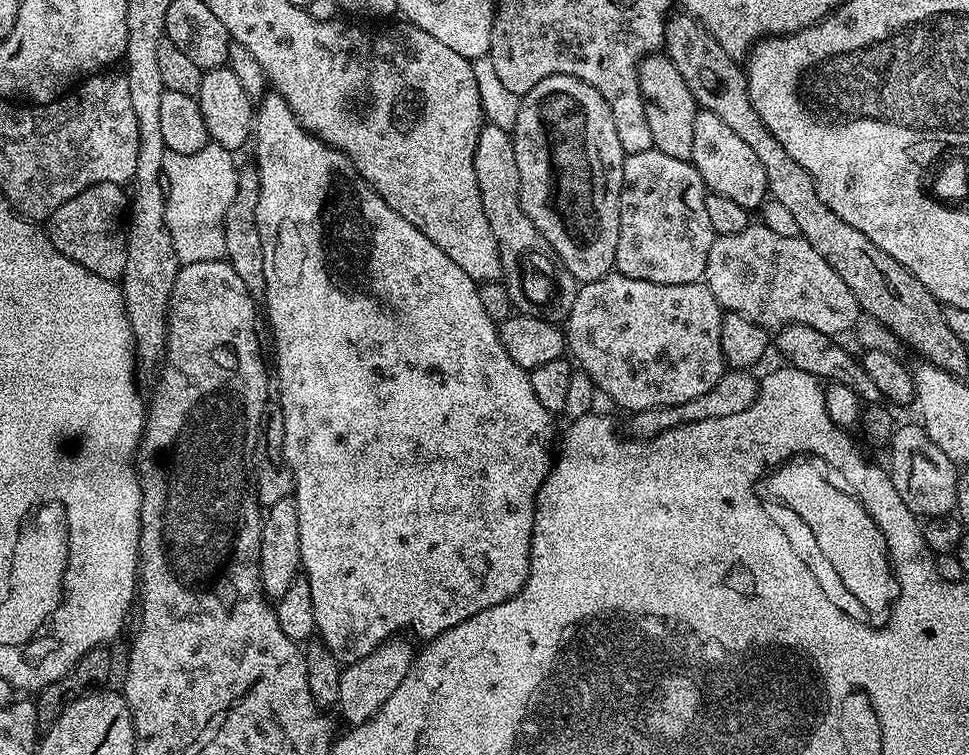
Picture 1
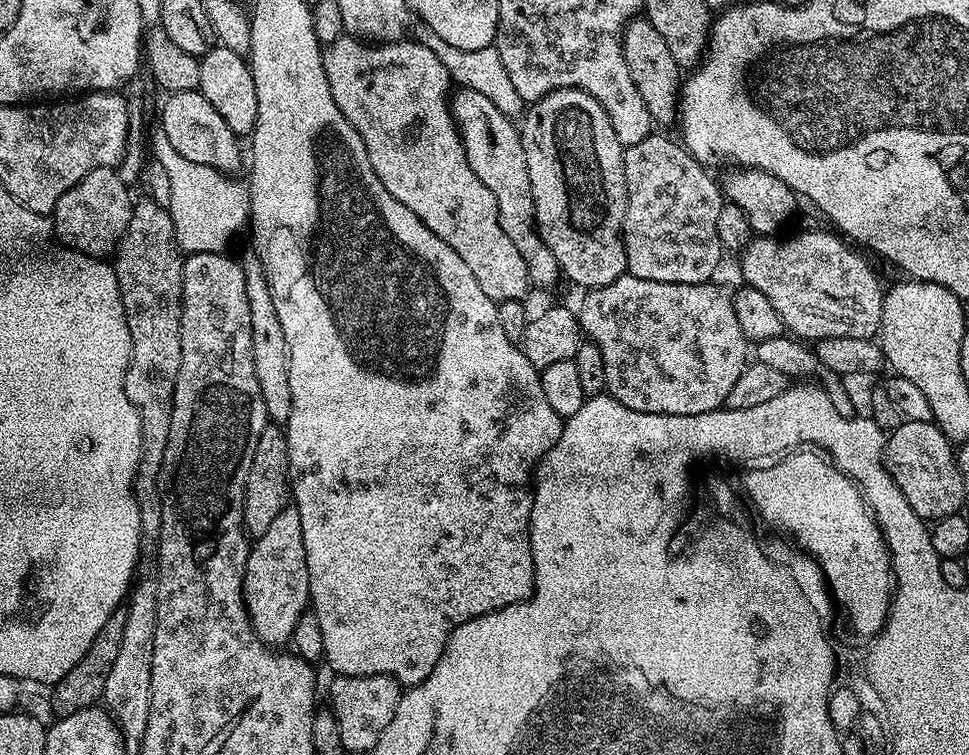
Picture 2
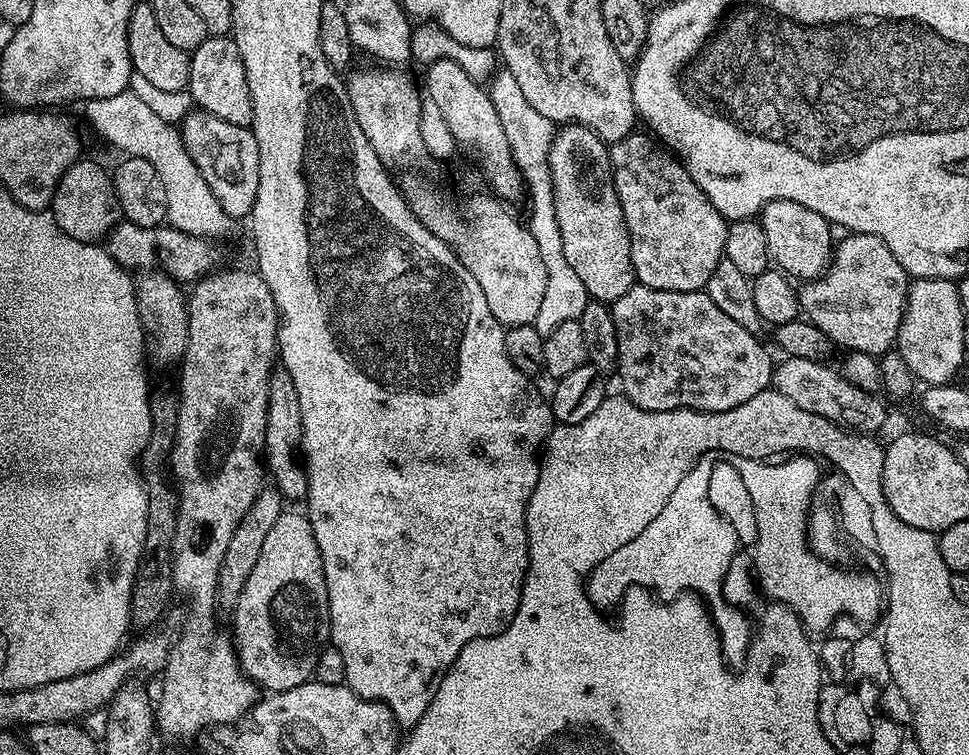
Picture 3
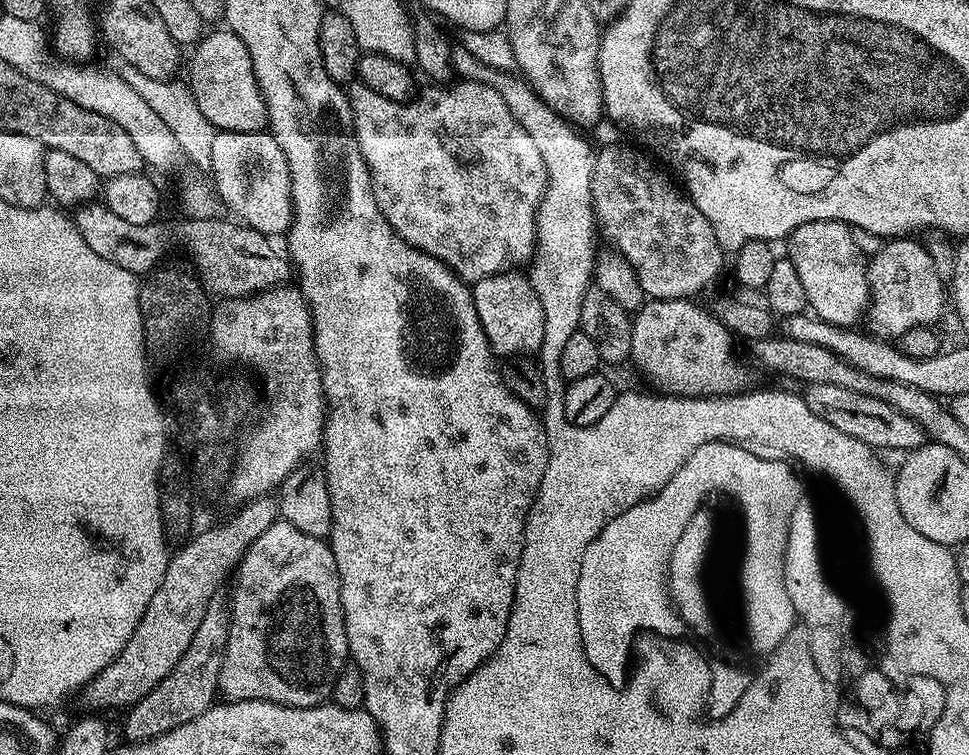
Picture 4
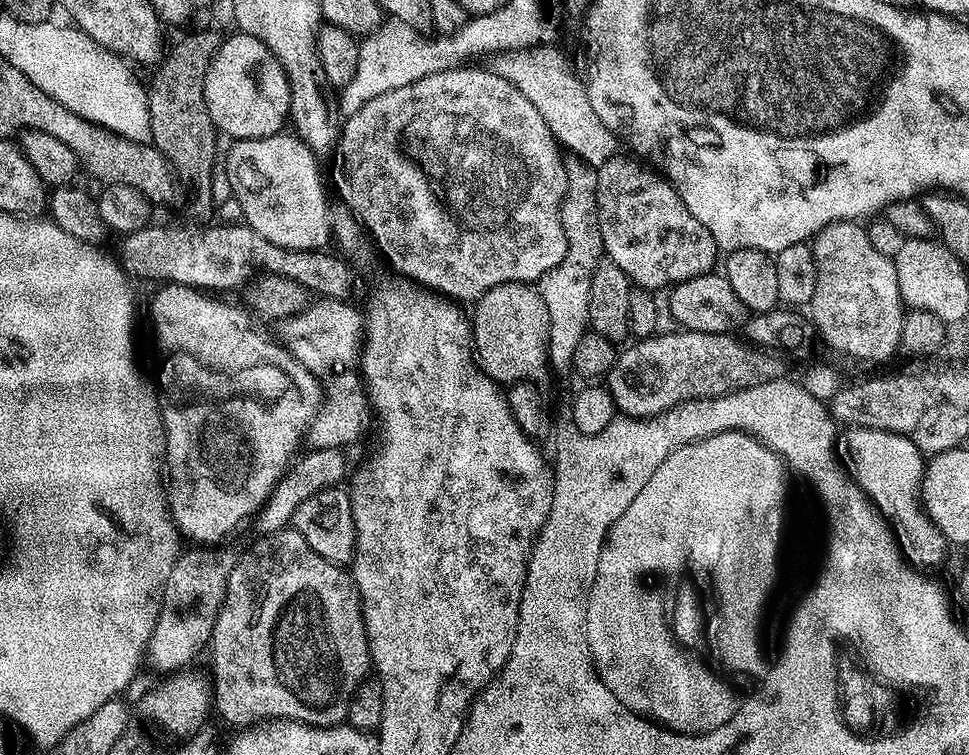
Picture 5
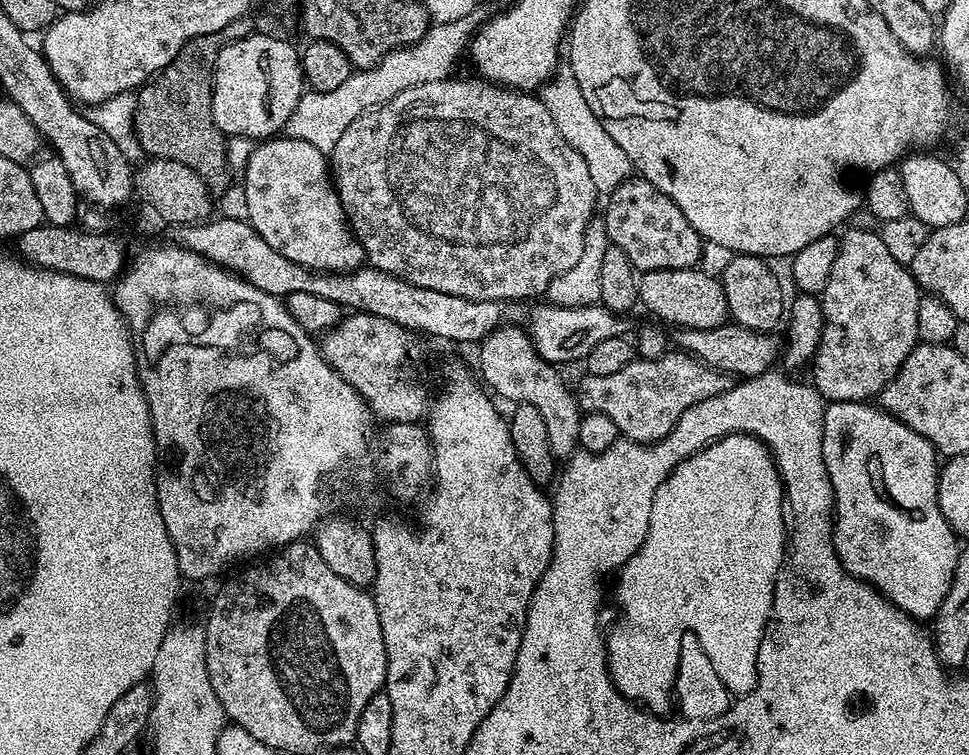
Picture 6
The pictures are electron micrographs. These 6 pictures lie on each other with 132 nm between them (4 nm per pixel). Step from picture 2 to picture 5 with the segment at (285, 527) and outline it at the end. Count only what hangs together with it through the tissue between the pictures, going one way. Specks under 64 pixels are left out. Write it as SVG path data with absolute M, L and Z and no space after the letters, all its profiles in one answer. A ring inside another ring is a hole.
M286 527L277 532L261 535L243 553L237 555L234 570L230 570L230 582L226 582L226 598L218 610L218 618L212 631L212 695L215 715L220 715L228 724L250 726L261 720L301 720L303 724L313 724L319 728L329 728L343 724L348 718L350 698L356 687L369 675L370 657L368 654L368 635L364 629L364 610L360 602L360 591L349 573L341 565L332 564L322 554L314 554L306 538L298 534L294 527Z

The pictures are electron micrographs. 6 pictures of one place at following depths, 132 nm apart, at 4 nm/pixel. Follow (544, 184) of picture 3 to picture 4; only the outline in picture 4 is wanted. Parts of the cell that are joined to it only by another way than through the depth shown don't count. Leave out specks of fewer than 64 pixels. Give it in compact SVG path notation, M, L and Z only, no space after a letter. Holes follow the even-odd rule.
M491 68L489 72L468 72L468 82L489 84L494 90L498 90L498 94L502 94L502 102L506 102L510 114L514 114L514 118L524 127L526 134L530 134L534 146L538 146L538 154L542 154L548 184L545 185L544 197L536 208L536 243L534 255L530 260L532 263L530 279L538 294L538 302L542 302L545 341L563 342L567 336L574 334L580 327L582 298L593 283L594 263L598 255L596 249L593 251L596 246L595 234L598 228L592 211L592 175L596 161L594 148L591 148L580 137L583 135L573 125L561 120L557 112L550 110L550 106L546 106L546 102L542 102L542 98L537 92L528 87L519 75L513 74L509 80L504 80L502 73L500 68Z

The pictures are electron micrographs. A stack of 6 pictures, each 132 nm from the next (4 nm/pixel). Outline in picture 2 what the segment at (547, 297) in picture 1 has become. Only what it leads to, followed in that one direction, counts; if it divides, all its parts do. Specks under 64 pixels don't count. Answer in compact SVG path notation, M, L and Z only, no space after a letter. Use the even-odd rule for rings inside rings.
M461 87L459 91L457 96L455 93L451 97L450 103L456 127L460 129L460 137L464 142L466 158L470 162L470 170L474 170L474 174L478 174L478 178L490 186L490 194L494 194L494 202L498 202L498 222L502 230L506 230L510 242L518 246L522 262L526 262L529 285L533 289L552 288L562 280L562 273L558 258L550 254L550 246L546 246L540 236L530 190L530 170L526 170L526 150L522 150L520 129L513 117L498 110L485 95L466 87Z

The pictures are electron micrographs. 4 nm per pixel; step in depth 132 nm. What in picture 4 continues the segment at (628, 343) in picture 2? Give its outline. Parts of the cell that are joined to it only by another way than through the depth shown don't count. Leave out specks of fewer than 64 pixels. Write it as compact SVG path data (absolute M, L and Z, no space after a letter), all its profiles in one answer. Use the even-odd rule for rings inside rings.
M645 299L632 316L631 363L653 384L653 389L669 396L735 396L749 387L748 372L744 364L732 353L734 337L715 311L696 304L695 299L654 300Z

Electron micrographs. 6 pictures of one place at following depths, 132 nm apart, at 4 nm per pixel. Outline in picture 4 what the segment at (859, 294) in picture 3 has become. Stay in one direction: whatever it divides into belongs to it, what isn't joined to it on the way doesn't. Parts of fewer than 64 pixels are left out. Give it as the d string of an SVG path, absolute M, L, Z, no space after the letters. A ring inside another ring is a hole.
M892 238L880 248L875 255L867 261L868 290L870 299L866 304L866 319L868 318L867 331L871 335L889 342L899 341L906 330L926 328L935 325L935 320L940 316L940 310L946 306L946 286L940 282L940 276L936 273L938 267L933 253L928 252L919 244L916 238Z

